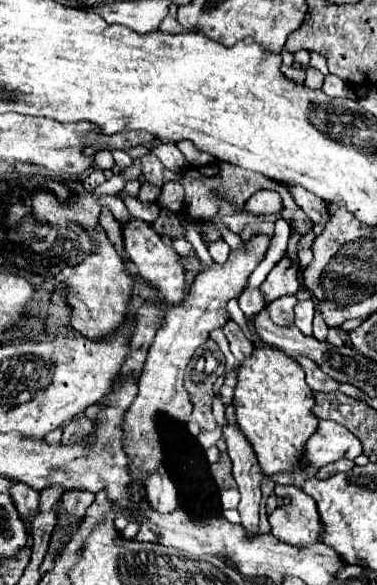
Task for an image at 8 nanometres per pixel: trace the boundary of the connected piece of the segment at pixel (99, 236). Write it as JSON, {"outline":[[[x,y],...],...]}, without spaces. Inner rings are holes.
{"outline":[[[102,228],[88,230],[92,242],[96,244],[96,250],[92,256],[84,258],[80,264],[66,268],[56,274],[56,280],[66,286],[68,290],[68,306],[72,306],[72,318],[70,324],[78,334],[84,334],[88,338],[100,338],[110,334],[114,328],[122,324],[122,316],[130,302],[130,292],[134,286],[132,274],[128,274],[122,256],[116,252],[108,236]]]}

